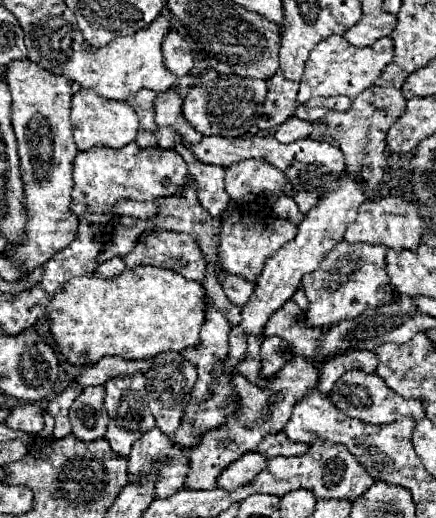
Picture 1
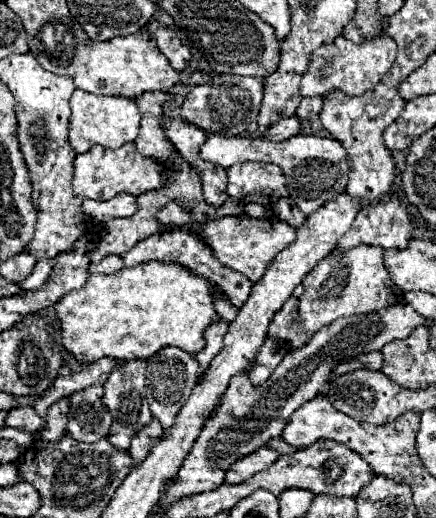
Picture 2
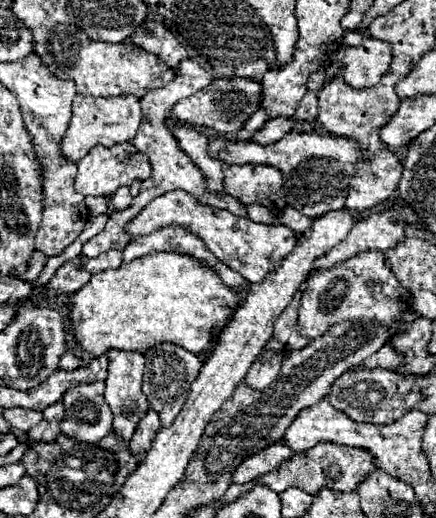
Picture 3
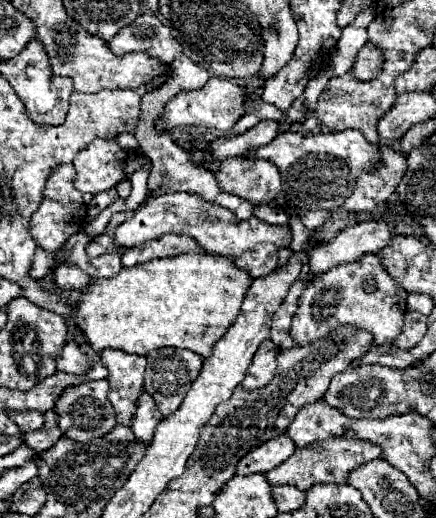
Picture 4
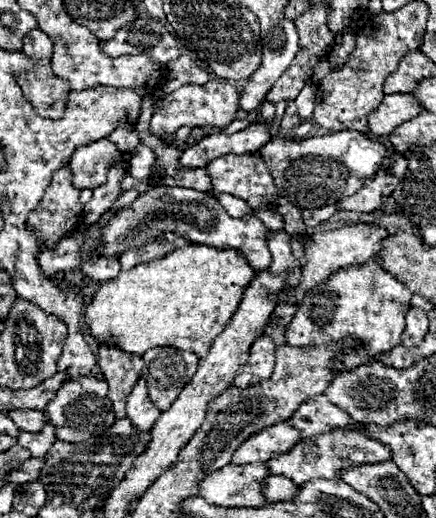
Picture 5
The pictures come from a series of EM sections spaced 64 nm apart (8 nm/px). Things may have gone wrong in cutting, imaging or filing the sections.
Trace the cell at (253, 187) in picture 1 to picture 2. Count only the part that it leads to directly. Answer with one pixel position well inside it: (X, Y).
(247, 182)

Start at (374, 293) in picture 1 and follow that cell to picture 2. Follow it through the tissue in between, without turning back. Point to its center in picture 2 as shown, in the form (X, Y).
(345, 284)

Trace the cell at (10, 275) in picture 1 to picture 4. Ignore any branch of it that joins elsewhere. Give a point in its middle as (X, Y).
(43, 262)

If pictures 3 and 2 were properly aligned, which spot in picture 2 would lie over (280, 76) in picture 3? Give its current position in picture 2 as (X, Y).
(276, 76)

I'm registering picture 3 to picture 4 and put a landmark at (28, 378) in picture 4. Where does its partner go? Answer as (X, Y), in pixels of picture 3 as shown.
(28, 375)

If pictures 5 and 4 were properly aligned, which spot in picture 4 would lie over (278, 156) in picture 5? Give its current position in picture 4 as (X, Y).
(283, 154)

